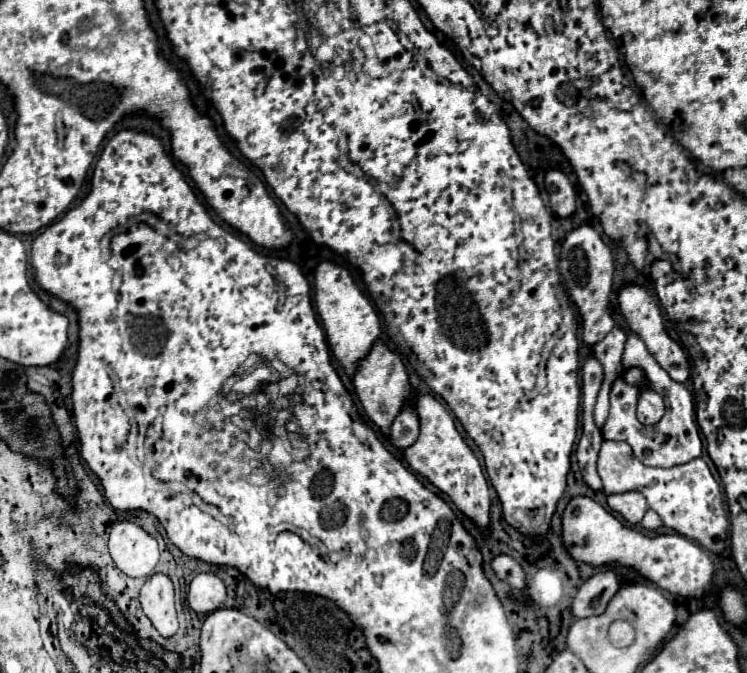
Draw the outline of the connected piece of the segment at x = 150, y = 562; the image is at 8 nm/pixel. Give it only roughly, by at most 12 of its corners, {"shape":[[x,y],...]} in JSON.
{"shape":[[133,523],[113,525],[109,553],[129,577],[157,565],[157,541]]}

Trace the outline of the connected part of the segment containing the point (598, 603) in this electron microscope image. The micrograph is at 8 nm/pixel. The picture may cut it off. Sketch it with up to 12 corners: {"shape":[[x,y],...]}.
{"shape":[[615,571],[591,575],[577,591],[577,619],[605,613],[621,589]]}

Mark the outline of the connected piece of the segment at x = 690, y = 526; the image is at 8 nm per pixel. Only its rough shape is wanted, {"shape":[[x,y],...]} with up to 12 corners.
{"shape":[[605,441],[603,491],[639,491],[663,523],[713,553],[729,519],[702,457],[645,467]]}

